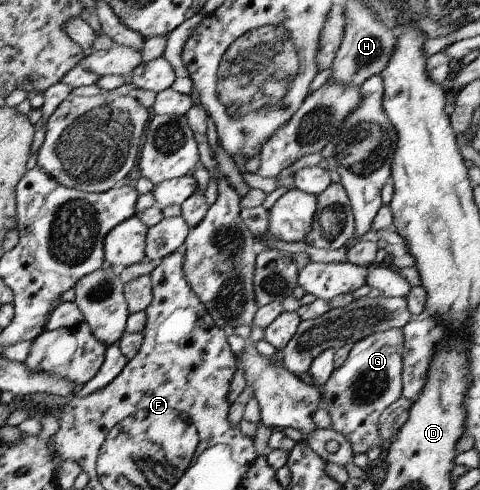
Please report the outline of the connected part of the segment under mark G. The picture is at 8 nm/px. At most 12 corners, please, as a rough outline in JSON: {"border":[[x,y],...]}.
{"border":[[401,329],[354,343],[320,387],[353,456],[384,446],[403,391]]}

